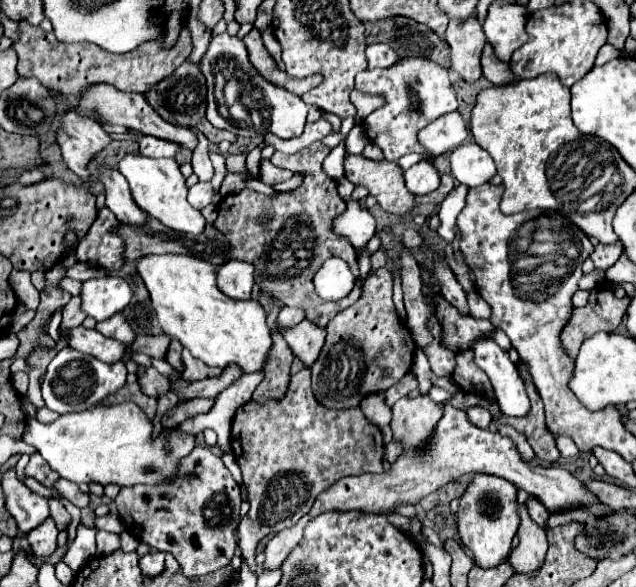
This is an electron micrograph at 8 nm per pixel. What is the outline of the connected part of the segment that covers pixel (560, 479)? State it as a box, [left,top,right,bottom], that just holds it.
[262,405,614,569]

